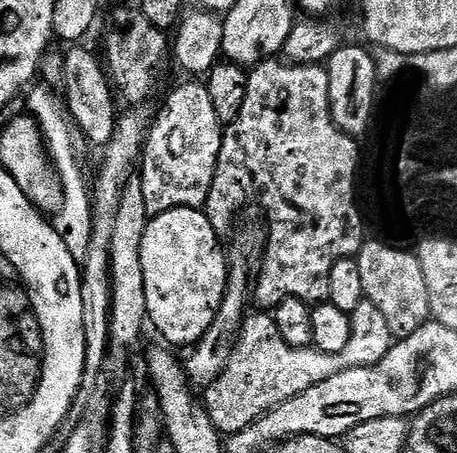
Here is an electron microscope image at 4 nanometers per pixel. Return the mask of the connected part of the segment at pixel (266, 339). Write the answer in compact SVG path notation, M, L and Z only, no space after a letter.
M367 301L360 303L358 309L351 312L352 328L350 329L350 341L346 341L346 349L337 355L327 355L321 351L307 347L291 347L278 333L278 325L275 318L268 313L249 314L242 326L240 334L236 337L236 344L232 346L232 355L228 364L220 376L209 383L203 392L203 406L206 408L210 421L216 426L221 436L236 435L242 429L246 429L254 421L258 421L268 411L281 407L286 401L298 397L306 389L318 385L335 374L350 370L351 367L368 367L381 363L388 356L388 351L394 346L394 337L390 333L390 325L386 325L386 317L378 310L378 305Z

